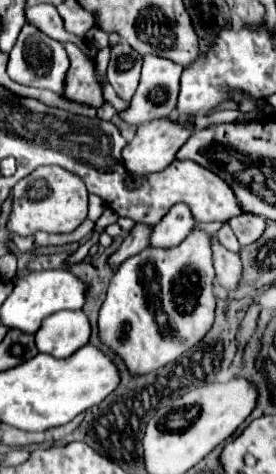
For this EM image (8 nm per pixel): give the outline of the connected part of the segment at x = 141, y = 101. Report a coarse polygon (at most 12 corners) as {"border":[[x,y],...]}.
{"border":[[144,56],[126,124],[166,118],[178,100],[184,66]]}

